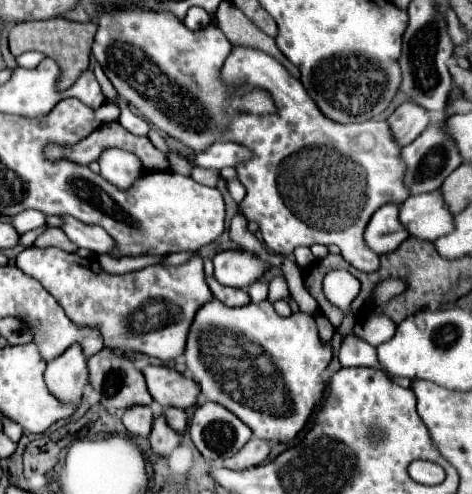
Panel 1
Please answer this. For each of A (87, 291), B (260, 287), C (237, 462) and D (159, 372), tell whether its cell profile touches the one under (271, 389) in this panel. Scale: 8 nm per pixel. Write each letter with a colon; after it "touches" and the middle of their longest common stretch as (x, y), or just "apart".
A: touches (191, 322)
B: touches (258, 302)
C: touches (260, 438)
D: touches (194, 381)

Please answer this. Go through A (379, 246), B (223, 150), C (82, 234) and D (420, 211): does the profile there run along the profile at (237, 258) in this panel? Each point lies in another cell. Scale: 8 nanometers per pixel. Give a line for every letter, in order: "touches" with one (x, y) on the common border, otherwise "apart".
A: apart
B: apart
C: apart
D: apart

